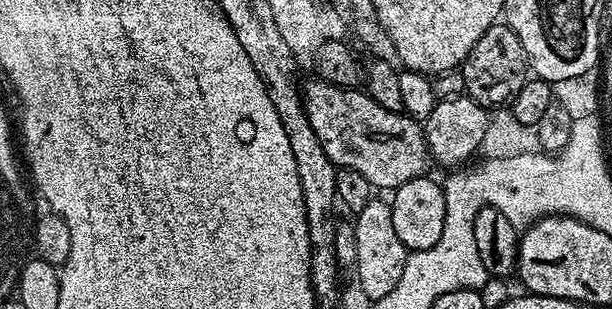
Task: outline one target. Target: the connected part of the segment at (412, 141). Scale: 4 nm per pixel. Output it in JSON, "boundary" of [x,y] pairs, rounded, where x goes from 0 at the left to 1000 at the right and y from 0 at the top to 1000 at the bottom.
{"boundary":[[[513,259],[493,282],[495,346],[505,375],[505,401],[511,401],[511,427],[518,427],[518,453],[525,453],[525,479],[531,479],[531,505],[554,544],[577,544],[577,557],[590,557],[596,583],[614,618],[645,618],[650,602],[676,576],[693,573],[699,560],[698,534],[706,534],[704,495],[698,485],[698,456],[691,414],[676,382],[663,369],[636,362],[636,350],[623,350],[616,324],[587,285],[562,285],[526,259]]]}

